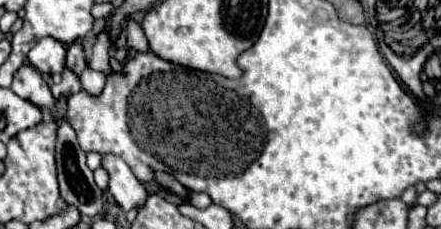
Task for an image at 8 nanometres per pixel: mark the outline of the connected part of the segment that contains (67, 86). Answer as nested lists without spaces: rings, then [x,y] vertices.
[[[69,68],[63,70],[63,80],[59,84],[53,84],[51,86],[51,94],[53,94],[55,100],[59,100],[61,96],[69,98],[71,94],[75,94],[79,90],[81,90],[81,82],[79,82],[79,78]]]

